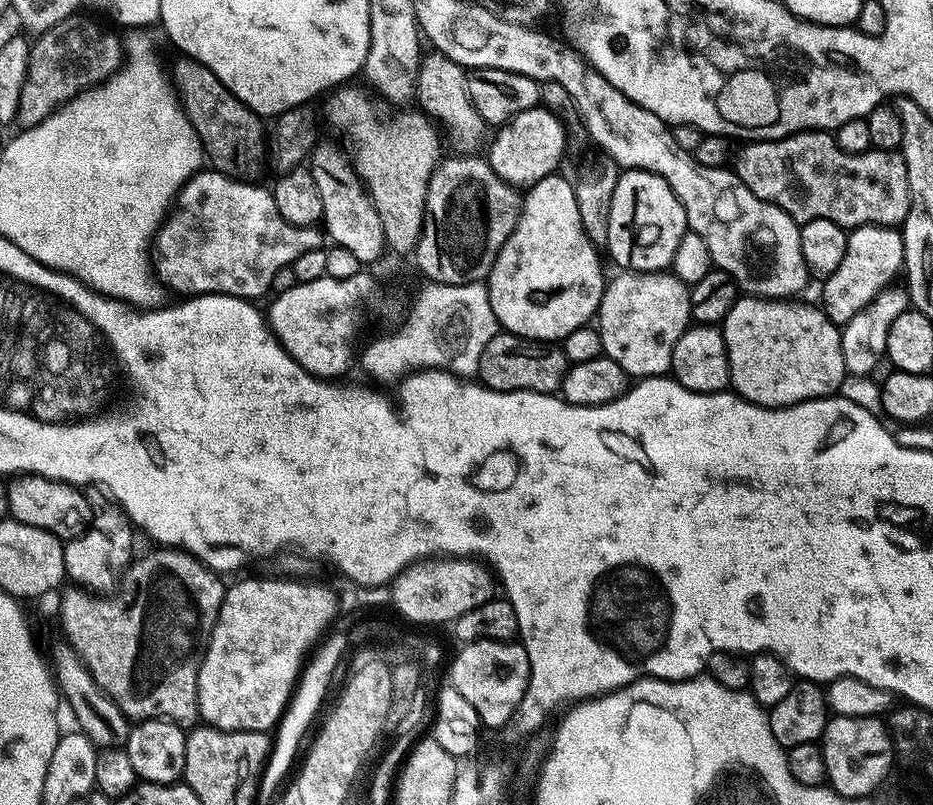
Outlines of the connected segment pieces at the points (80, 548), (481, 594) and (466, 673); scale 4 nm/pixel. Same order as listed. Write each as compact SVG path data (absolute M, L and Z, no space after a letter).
M119 507L104 508L95 513L87 532L64 545L64 574L73 585L92 594L108 594L119 585L127 567L134 559L132 532L134 525Z
M433 558L412 564L391 581L396 604L416 620L443 620L455 622L466 610L482 606L493 599L494 576L481 563L470 558Z
M475 640L473 644L463 645L459 650L461 652L450 660L450 664L454 668L454 682L451 687L456 688L458 694L462 694L462 698L466 698L466 702L470 702L470 706L474 706L481 725L485 729L500 728L507 720L509 723L520 707L530 678L530 662L523 644L507 640Z

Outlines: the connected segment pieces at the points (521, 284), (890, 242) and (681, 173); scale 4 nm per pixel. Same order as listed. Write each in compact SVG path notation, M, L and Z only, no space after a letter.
M553 174L542 178L523 193L520 217L506 238L506 246L498 254L490 270L486 287L490 306L494 306L496 323L513 336L541 342L563 342L570 330L578 330L589 323L588 320L600 310L600 299L604 293L606 275L600 269L597 245L586 234L582 217L578 215L578 198L574 198L574 186L569 177Z
M864 224L861 228L853 228L848 232L848 241L846 242L846 254L842 254L842 263L835 268L834 274L823 277L822 284L824 284L824 289L820 292L819 303L822 305L822 310L831 318L832 321L837 326L843 326L844 324L850 322L850 318L854 316L857 312L862 310L864 306L869 306L873 303L876 298L884 291L893 287L894 281L892 280L895 276L899 277L901 275L902 269L904 267L904 250L903 250L903 238L901 233L897 231L896 228L883 228L881 224Z
M575 47L566 53L566 72L560 81L562 90L566 90L571 107L576 107L588 136L599 151L610 154L621 169L637 168L650 174L658 174L658 178L666 178L670 190L682 202L682 210L686 210L686 218L691 232L698 234L706 244L713 265L732 280L741 293L749 296L763 296L765 300L782 300L799 297L799 292L810 281L810 273L802 258L800 245L800 225L783 212L778 206L758 198L736 176L735 171L727 167L711 168L700 165L693 153L678 146L670 125L662 122L658 114L650 114L650 110L642 110L622 90L610 86L604 75L593 68Z

